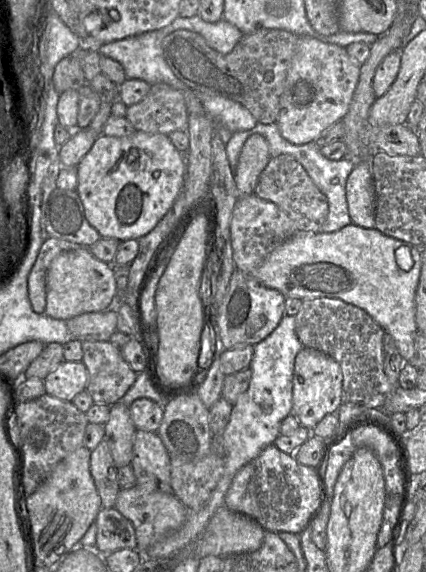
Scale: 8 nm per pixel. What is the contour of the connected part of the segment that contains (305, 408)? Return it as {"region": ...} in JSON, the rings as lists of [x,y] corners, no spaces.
{"region":[[[303,347],[295,358],[293,374],[292,413],[300,425],[313,429],[324,416],[336,413],[343,403],[343,375],[341,367],[329,355]]]}

